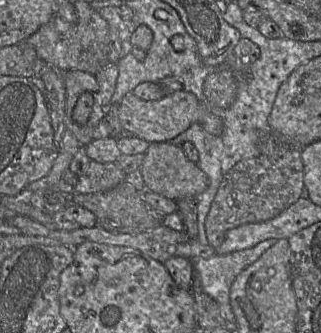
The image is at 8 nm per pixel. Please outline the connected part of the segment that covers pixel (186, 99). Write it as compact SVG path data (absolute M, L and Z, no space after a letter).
M185 90L176 91L154 101L145 101L132 92L127 93L118 103L118 117L123 128L133 137L149 143L168 142L186 131L193 123L200 124L205 131L214 136L219 136L224 126L220 117L208 111L193 93Z

